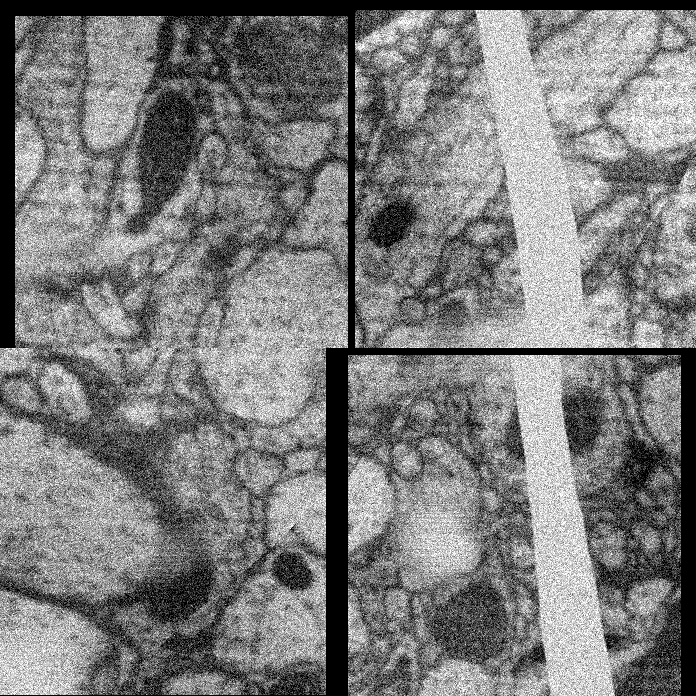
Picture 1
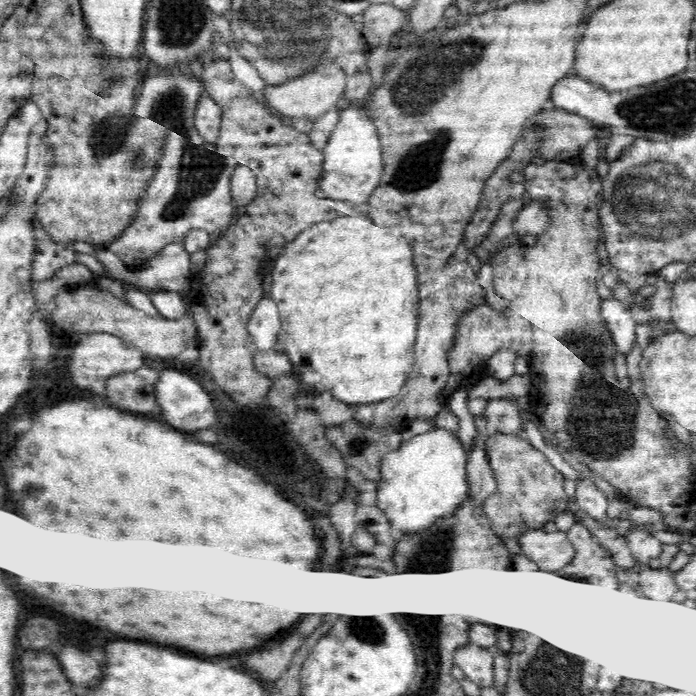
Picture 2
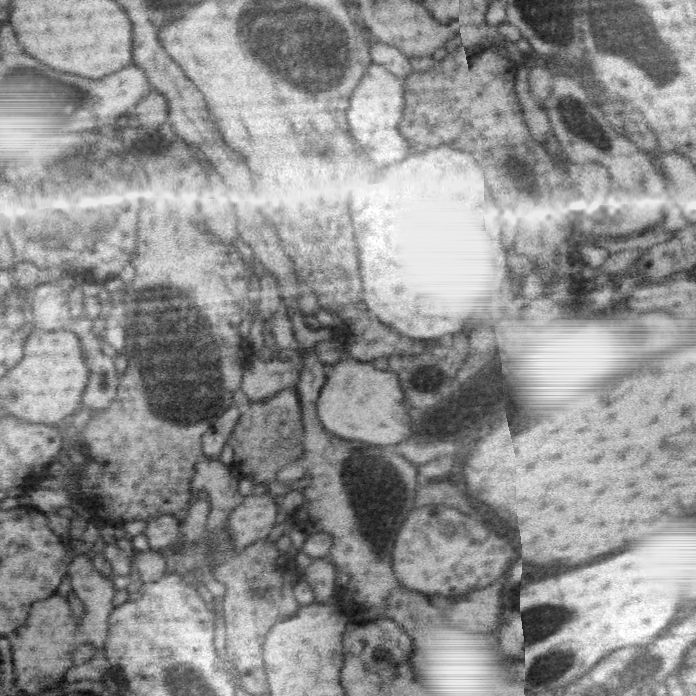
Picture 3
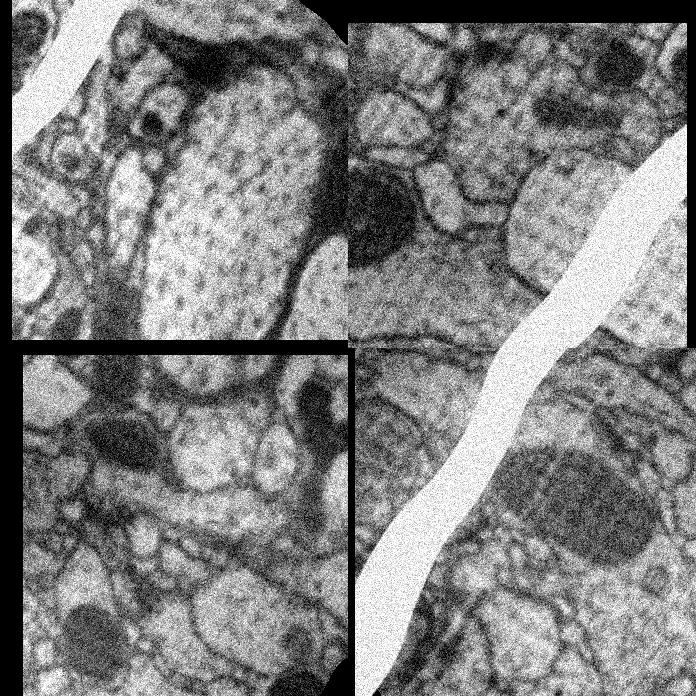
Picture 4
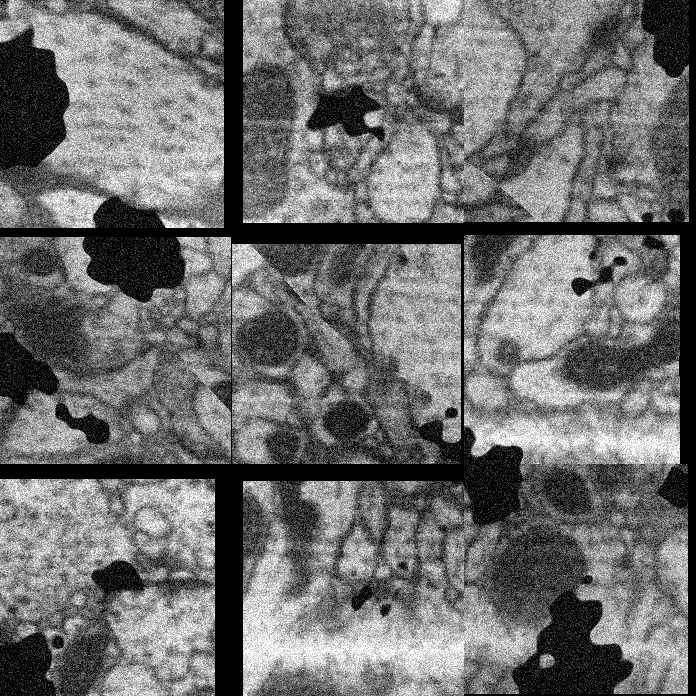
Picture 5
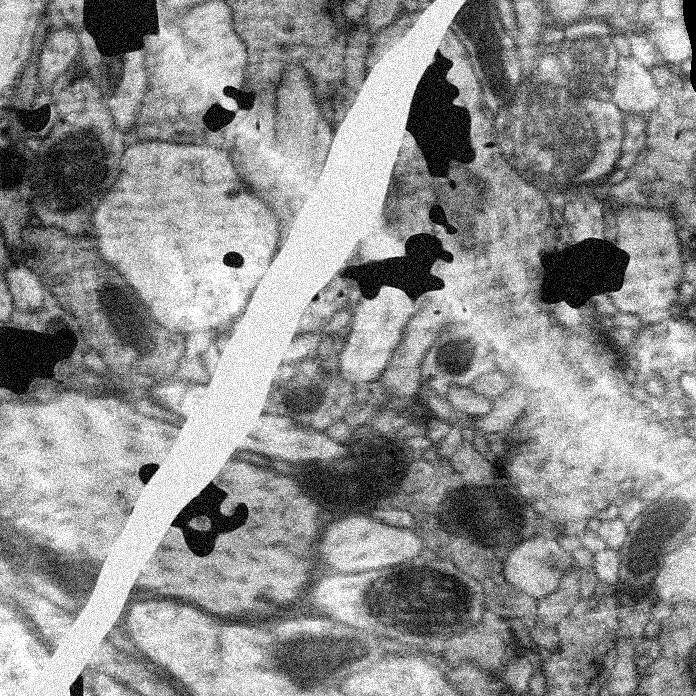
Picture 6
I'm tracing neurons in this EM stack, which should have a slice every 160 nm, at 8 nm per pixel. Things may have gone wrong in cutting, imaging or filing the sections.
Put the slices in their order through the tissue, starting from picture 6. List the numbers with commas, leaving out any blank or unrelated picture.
6, 5, 4, 3, 2, 1

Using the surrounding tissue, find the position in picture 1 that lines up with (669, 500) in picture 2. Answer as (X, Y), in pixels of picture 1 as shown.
(642, 508)

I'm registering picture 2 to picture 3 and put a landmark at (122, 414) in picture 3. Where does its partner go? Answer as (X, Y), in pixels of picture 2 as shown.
(674, 436)

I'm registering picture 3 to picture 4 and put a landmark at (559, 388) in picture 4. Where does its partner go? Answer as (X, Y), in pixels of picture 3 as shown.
(244, 253)

